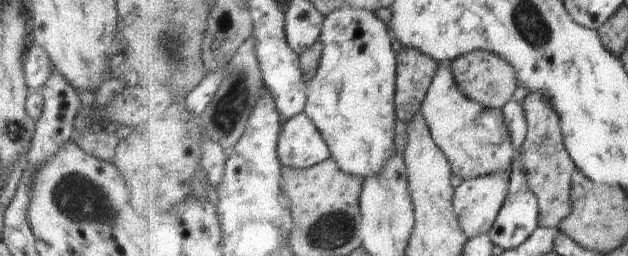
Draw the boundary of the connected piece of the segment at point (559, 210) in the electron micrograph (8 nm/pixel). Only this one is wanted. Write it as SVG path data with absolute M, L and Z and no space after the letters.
M542 92L529 94L523 101L523 105L525 115L528 117L529 133L517 160L524 160L523 167L530 188L539 198L541 226L557 228L574 211L573 177L578 165L567 149L566 137L562 130L562 117L550 98Z

